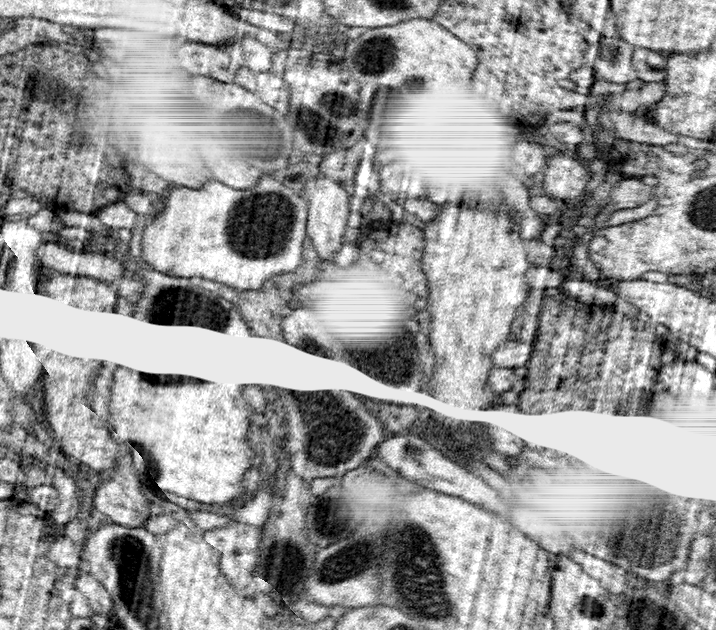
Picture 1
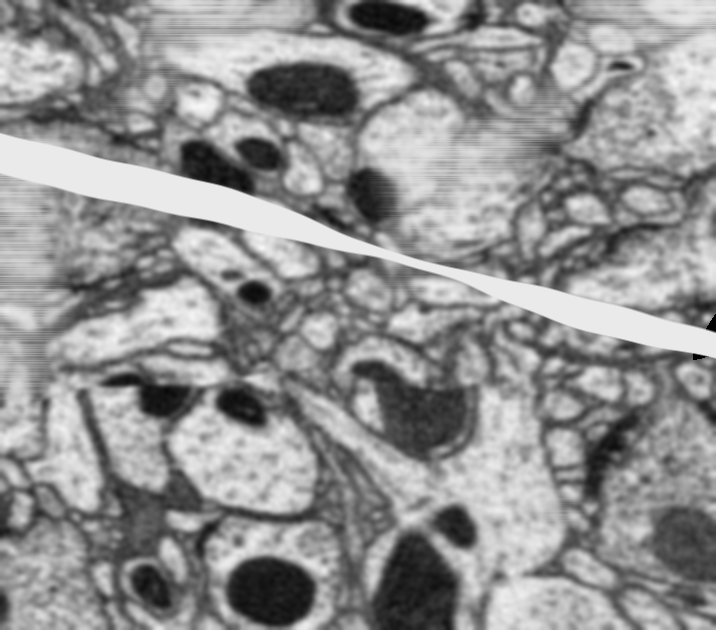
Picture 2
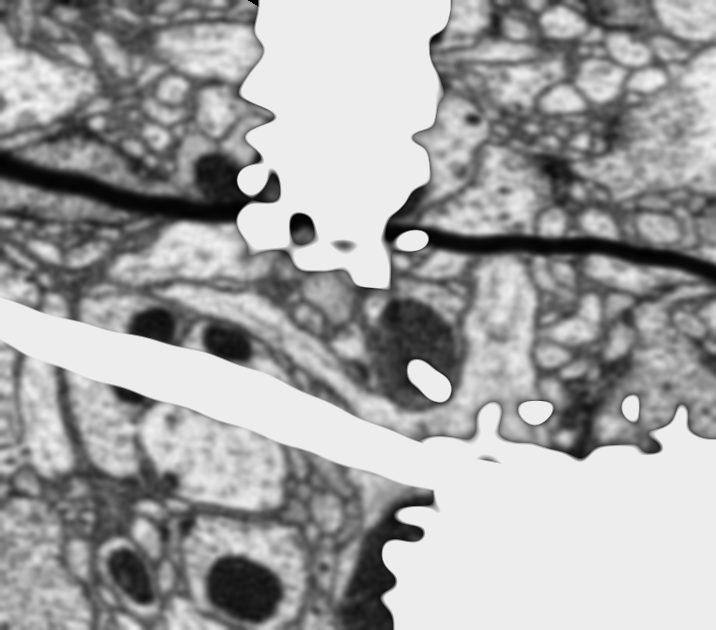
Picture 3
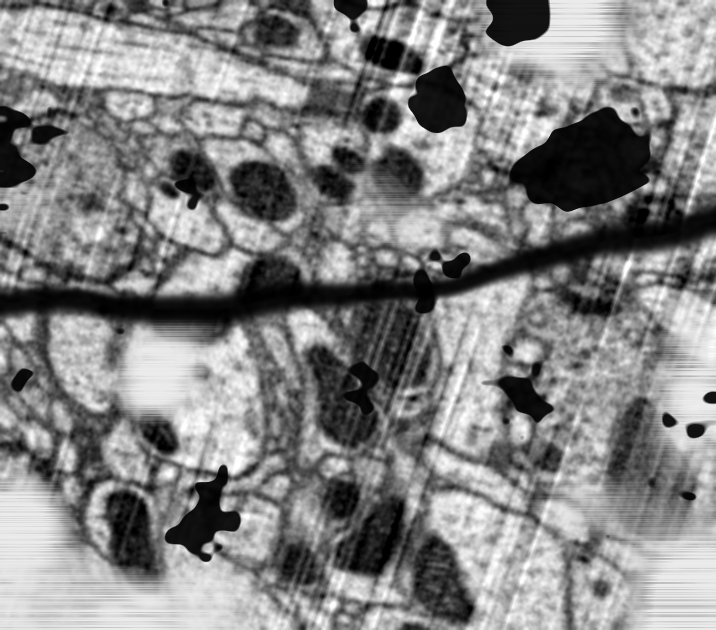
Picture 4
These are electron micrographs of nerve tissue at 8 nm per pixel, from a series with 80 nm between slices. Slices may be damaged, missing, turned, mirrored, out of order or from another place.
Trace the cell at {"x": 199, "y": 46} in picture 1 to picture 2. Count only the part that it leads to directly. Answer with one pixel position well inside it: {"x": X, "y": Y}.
{"x": 197, "y": 102}

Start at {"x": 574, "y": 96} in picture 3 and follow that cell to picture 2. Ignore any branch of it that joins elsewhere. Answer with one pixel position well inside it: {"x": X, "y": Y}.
{"x": 522, "y": 90}

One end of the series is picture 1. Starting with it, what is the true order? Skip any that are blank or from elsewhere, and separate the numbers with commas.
1, 4, 3, 2

